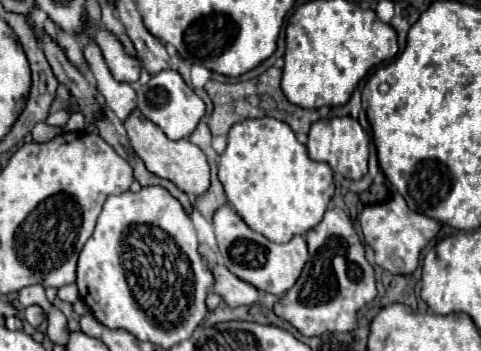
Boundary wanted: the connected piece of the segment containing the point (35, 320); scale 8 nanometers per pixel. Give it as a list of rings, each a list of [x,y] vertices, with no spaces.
[[[31,305],[31,307],[25,309],[25,319],[31,327],[37,327],[39,323],[45,321],[45,311],[39,305]]]

